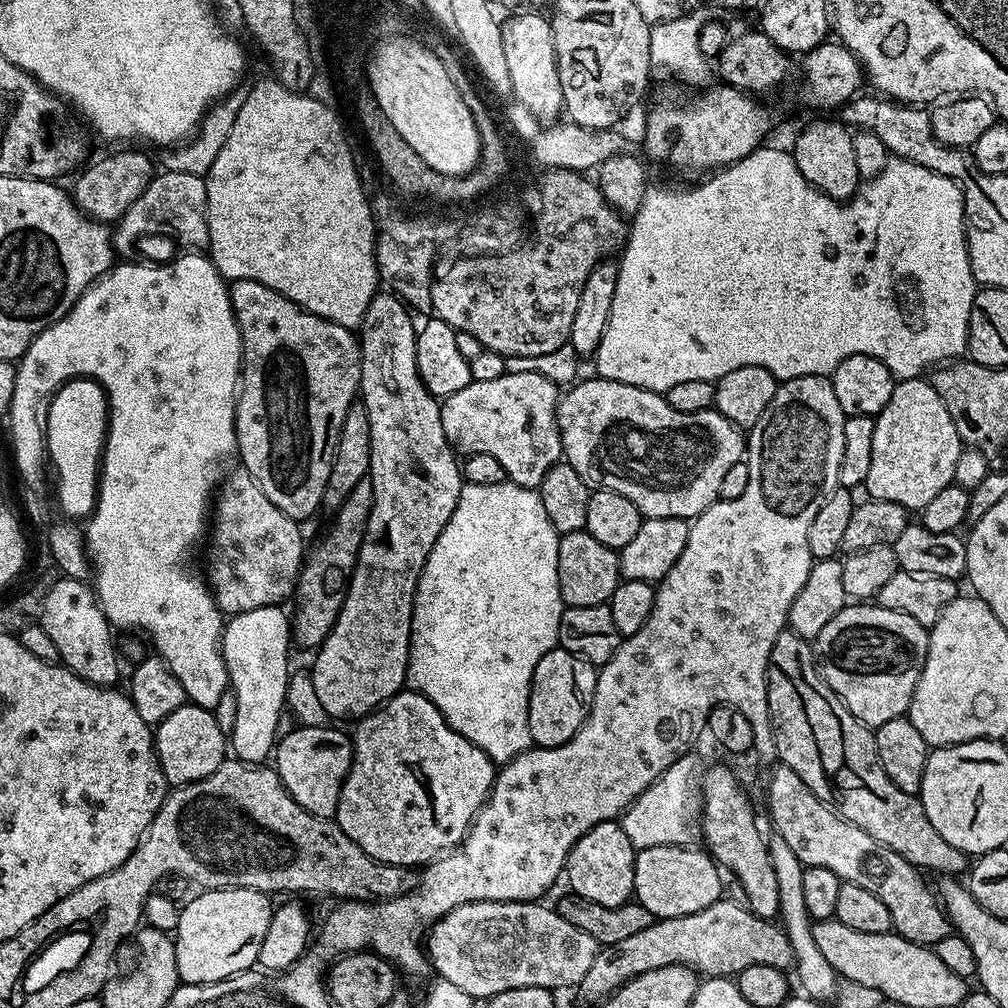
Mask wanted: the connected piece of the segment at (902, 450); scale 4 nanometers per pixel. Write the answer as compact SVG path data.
M924 378L914 380L901 380L896 385L894 394L890 394L890 402L886 402L886 406L874 418L876 425L874 426L874 451L870 454L870 474L866 474L862 488L868 491L867 495L874 500L882 502L898 502L898 506L909 510L919 510L926 506L926 502L931 502L941 490L946 490L948 484L954 481L954 466L958 466L958 458L962 451L962 441L958 430L954 426L954 418L950 418L950 410L946 410L946 402L942 402L942 398L938 394L938 390L934 390L934 386Z

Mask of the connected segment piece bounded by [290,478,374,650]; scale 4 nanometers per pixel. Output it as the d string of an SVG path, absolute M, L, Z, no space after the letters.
M366 478L362 482L358 482L358 486L354 486L350 498L346 498L346 502L341 508L335 509L336 521L329 526L328 533L313 548L311 545L310 551L303 561L300 579L294 593L294 601L296 600L300 609L297 610L296 616L294 612L290 620L290 627L297 645L300 643L304 648L315 650L330 634L340 613L352 572L356 568L356 559L364 541L364 531L370 518L373 498L374 490L371 479Z

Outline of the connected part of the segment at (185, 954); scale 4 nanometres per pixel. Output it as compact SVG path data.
M213 888L211 890L201 891L199 894L193 895L180 908L180 917L174 929L174 943L176 945L176 965L178 966L178 974L181 981L186 984L213 984L219 980L225 980L231 976L236 976L239 972L249 971L256 964L258 958L258 950L262 950L262 938L266 938L266 926L270 926L272 921L272 913L274 911L274 904L269 893L259 892L257 888Z

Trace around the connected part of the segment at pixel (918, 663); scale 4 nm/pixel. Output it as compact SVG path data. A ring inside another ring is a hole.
M852 602L834 614L826 626L822 626L822 634L818 634L814 641L814 660L820 675L850 710L850 714L874 730L882 726L882 722L890 722L890 718L907 713L928 657L928 633L929 629L914 622L910 614L886 610L875 602Z

